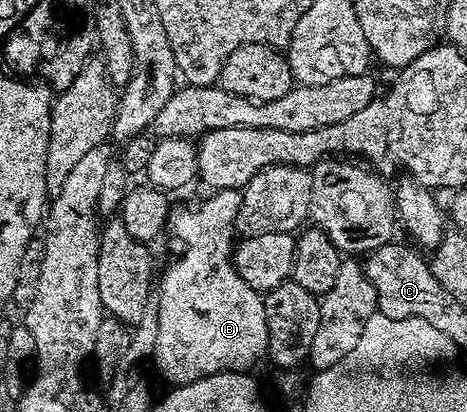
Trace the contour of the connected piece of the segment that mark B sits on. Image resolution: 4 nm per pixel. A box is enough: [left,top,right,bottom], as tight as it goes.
[153,189,268,386]

